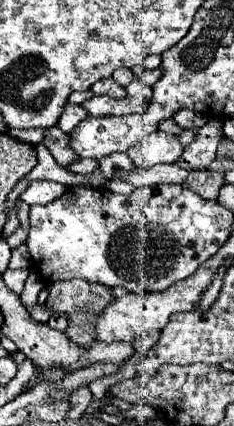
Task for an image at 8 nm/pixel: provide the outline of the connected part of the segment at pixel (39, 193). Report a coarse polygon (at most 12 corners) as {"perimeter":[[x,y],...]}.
{"perimeter":[[31,182],[21,194],[27,204],[49,204],[67,188],[59,182]]}

